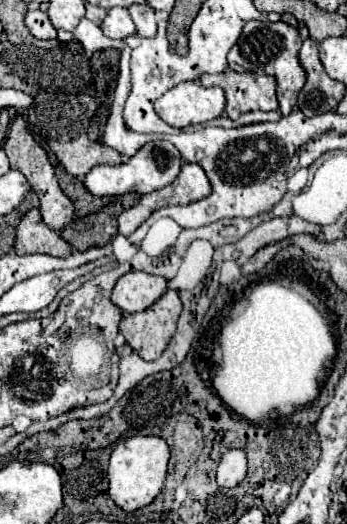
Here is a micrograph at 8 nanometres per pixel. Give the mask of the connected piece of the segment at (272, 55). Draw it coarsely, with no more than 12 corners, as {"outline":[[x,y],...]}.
{"outline":[[253,20],[227,54],[235,72],[277,78],[279,110],[297,104],[307,74],[289,24]]}

